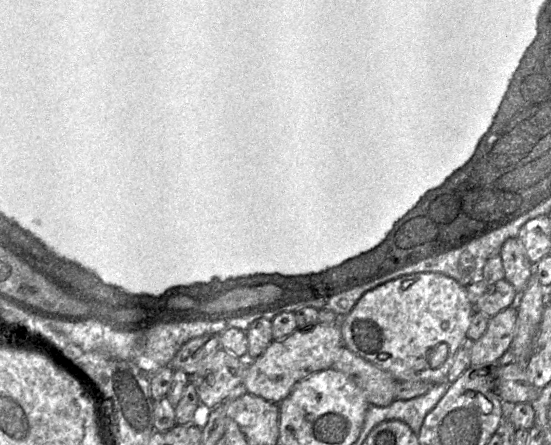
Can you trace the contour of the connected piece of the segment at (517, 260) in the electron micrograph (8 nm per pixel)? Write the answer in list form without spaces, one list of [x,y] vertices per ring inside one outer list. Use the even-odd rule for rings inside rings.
[[[518,238],[508,239],[500,252],[506,279],[517,291],[522,293],[533,274],[533,266]]]

